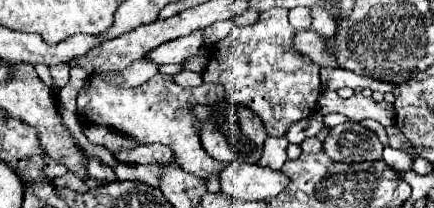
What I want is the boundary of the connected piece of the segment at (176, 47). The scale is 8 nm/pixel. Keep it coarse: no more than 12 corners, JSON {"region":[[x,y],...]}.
{"region":[[204,31],[160,45],[148,57],[184,63],[204,45]]}

